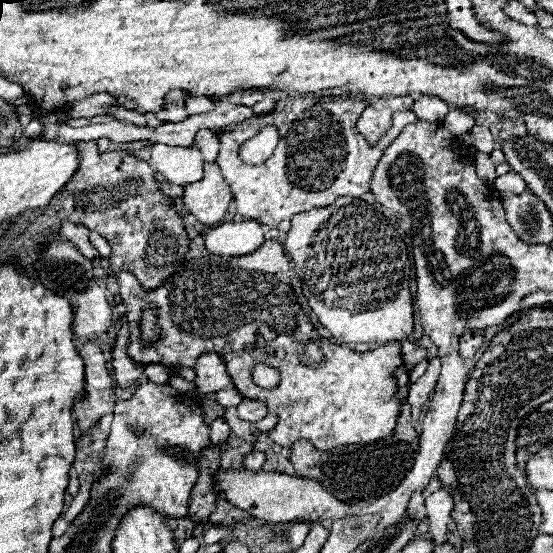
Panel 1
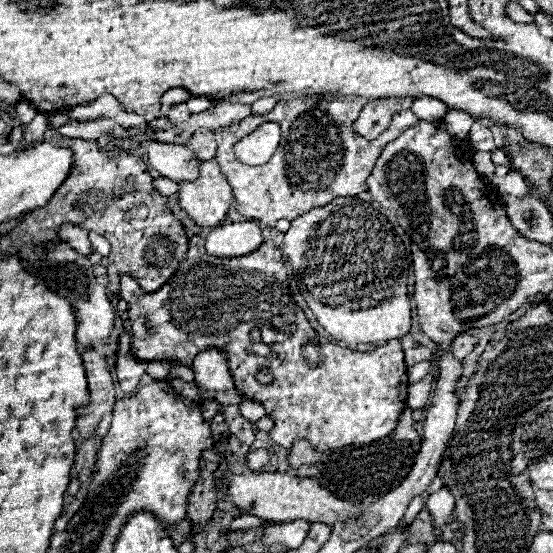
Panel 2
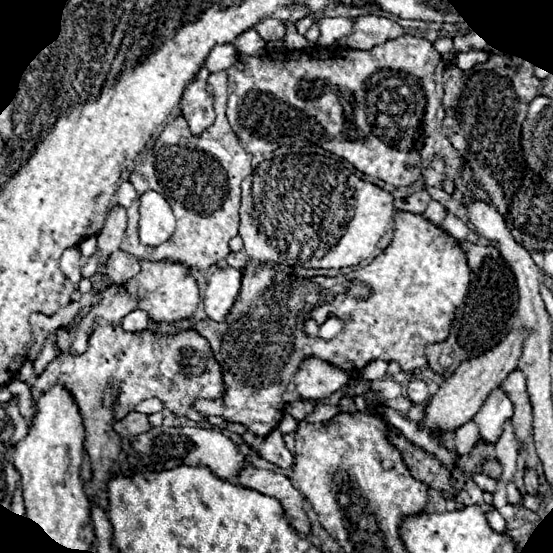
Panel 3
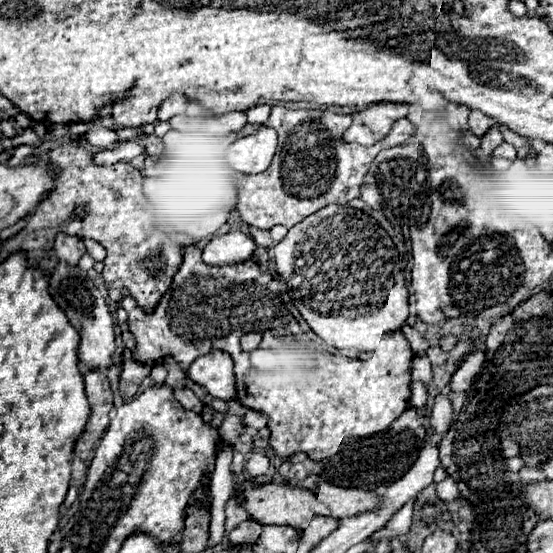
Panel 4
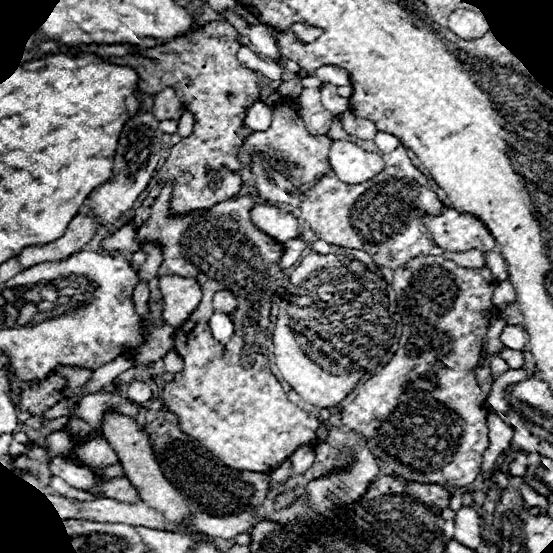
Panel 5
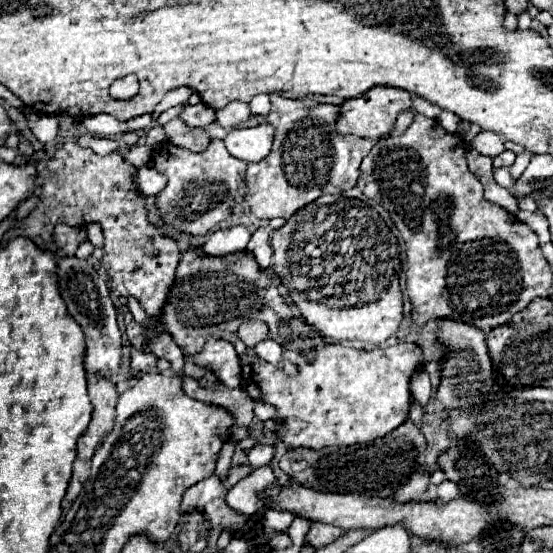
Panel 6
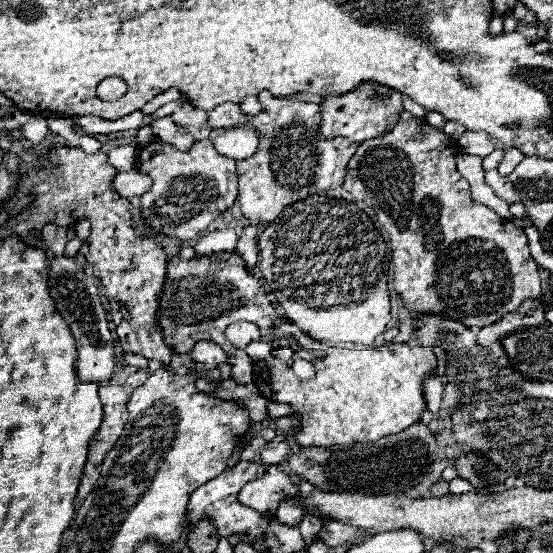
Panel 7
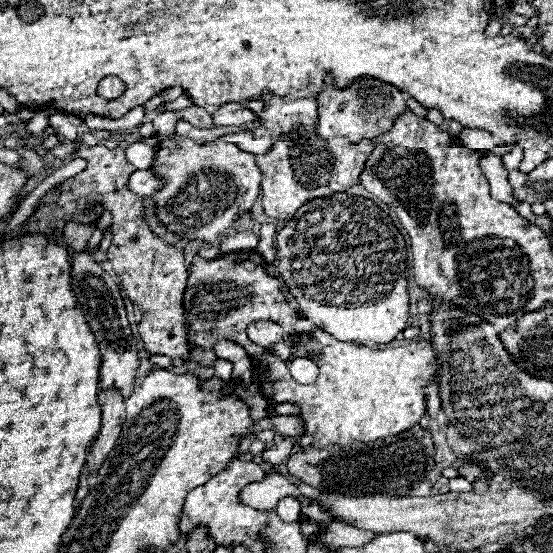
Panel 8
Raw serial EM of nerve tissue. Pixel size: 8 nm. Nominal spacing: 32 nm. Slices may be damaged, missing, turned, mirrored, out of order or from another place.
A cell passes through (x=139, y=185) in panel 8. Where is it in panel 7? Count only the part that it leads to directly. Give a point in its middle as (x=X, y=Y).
(x=128, y=184)

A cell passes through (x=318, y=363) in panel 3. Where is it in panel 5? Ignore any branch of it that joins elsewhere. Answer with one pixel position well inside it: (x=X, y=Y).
(x=182, y=296)

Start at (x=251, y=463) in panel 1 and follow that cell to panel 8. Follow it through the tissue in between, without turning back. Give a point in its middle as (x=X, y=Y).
(x=276, y=454)

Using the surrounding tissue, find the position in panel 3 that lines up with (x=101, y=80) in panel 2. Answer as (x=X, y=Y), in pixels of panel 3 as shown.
(x=16, y=314)

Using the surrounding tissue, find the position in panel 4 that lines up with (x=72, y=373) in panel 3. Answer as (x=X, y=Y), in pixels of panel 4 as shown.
(x=81, y=169)

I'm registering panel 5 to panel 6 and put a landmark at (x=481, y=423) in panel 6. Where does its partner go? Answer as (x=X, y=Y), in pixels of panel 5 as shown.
(x=314, y=531)

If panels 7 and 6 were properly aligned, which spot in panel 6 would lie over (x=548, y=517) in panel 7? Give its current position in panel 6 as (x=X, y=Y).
(x=537, y=518)

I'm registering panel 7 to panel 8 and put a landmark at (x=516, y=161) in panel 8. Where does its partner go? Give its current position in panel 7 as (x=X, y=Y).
(x=495, y=162)

